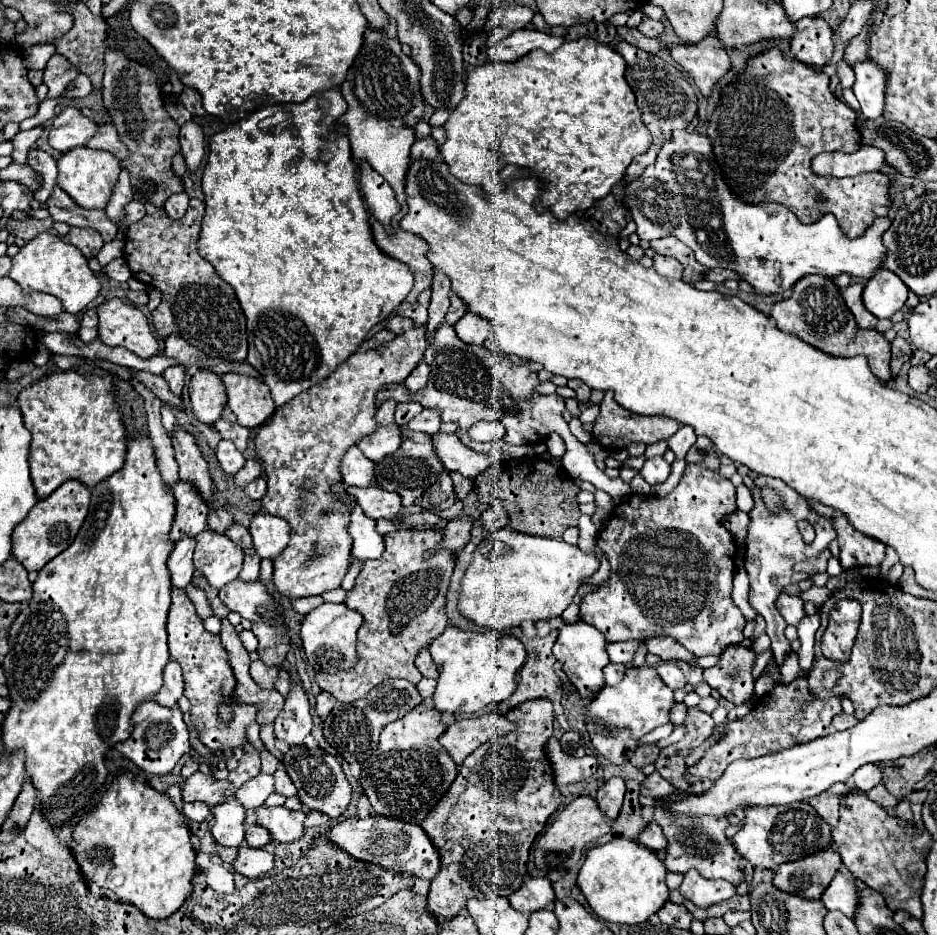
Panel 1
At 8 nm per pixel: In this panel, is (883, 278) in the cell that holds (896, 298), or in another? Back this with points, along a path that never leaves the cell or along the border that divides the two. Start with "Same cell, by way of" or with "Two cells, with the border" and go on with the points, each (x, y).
Same cell, by way of (892, 278)

